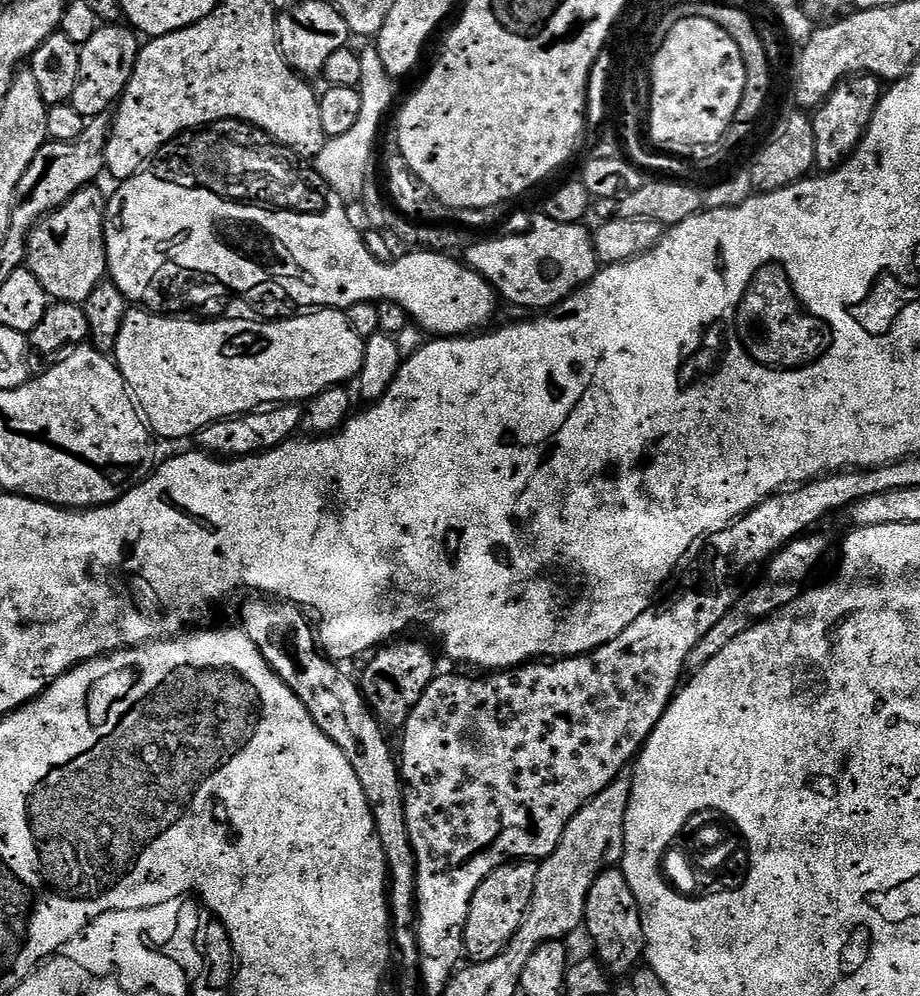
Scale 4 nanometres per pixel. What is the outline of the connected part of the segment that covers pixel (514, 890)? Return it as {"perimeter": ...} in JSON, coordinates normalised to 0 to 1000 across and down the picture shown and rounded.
{"perimeter":[[[582,862],[558,863],[537,873],[528,882],[528,886],[520,890],[513,903],[504,939],[504,954],[512,967],[533,966],[533,962],[541,962],[541,958],[546,958],[546,954],[557,945],[559,938],[563,938],[578,908],[580,886],[585,886],[586,872],[586,866]]]}

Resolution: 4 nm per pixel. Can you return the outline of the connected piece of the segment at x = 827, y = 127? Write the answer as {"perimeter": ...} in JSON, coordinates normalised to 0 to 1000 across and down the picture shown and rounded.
{"perimeter":[[[932,74],[913,81],[913,85],[896,99],[883,116],[885,147],[887,148],[887,169],[892,174],[905,173],[918,161],[926,158],[926,152],[937,143],[950,110],[959,95],[959,81],[954,76]]]}

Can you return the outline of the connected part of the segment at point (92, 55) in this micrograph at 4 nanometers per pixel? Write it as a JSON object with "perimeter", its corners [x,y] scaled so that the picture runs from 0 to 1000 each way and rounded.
{"perimeter":[[[129,23],[111,26],[102,38],[98,38],[98,42],[88,47],[89,70],[76,105],[92,118],[114,115],[129,101],[143,77],[154,40],[142,27],[130,27]]]}

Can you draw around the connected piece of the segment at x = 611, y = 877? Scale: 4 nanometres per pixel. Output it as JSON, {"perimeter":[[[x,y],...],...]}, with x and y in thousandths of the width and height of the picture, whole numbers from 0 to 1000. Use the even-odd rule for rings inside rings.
{"perimeter":[[[665,869],[653,876],[646,890],[641,890],[634,931],[639,932],[639,940],[648,951],[647,959],[659,969],[662,977],[683,978],[697,967],[700,960],[700,935],[696,911],[689,902],[689,894],[685,894],[685,886],[680,886],[673,870]]]}

